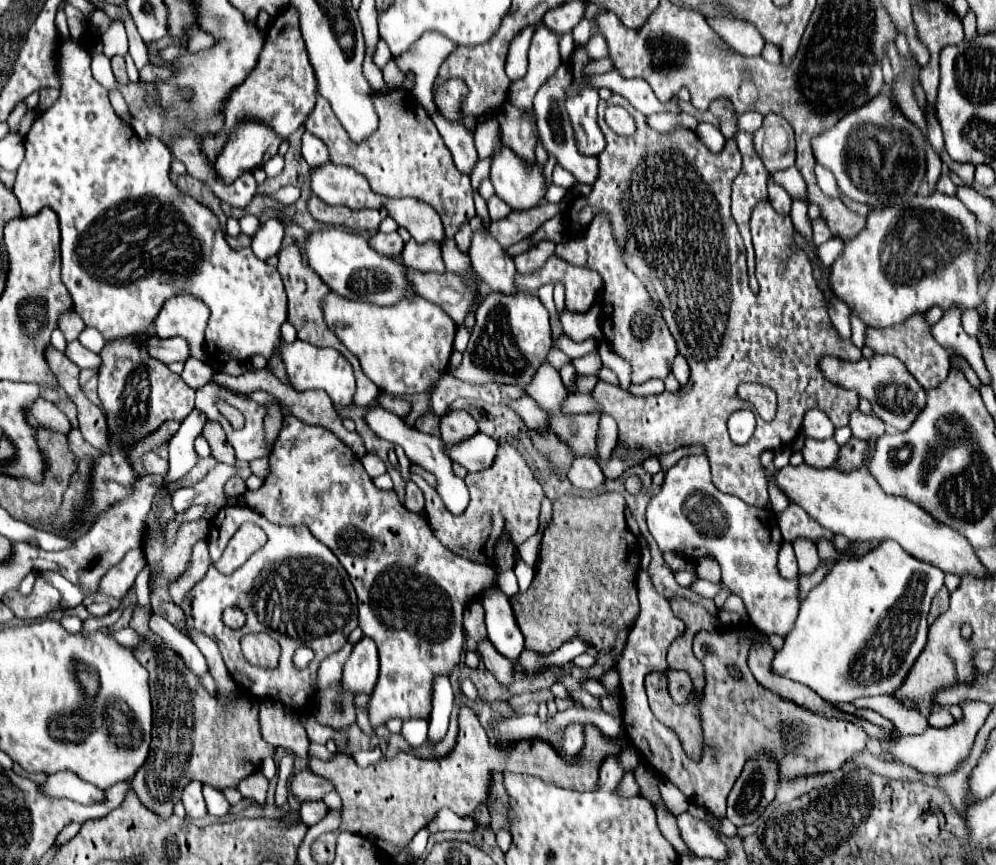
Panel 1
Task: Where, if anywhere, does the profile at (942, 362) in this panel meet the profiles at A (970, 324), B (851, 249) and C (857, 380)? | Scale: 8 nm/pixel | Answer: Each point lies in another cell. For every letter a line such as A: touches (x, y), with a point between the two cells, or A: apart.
A: apart
B: touches (896, 323)
C: touches (905, 366)

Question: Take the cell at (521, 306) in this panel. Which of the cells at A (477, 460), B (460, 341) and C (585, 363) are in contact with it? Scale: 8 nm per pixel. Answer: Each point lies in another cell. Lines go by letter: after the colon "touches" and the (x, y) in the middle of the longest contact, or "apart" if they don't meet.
A: apart
B: touches (468, 342)
C: apart

